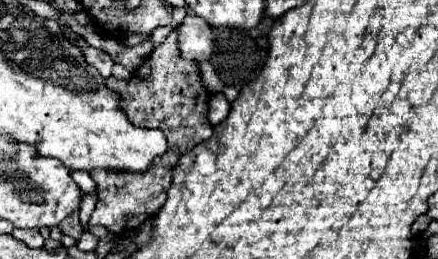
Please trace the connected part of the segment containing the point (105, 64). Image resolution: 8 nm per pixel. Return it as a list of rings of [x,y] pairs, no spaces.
[[[84,44],[84,56],[86,56],[86,62],[90,66],[94,66],[104,78],[110,76],[110,70],[112,70],[114,62],[112,62],[112,58],[104,50],[96,50],[96,48],[90,48],[90,46]]]

